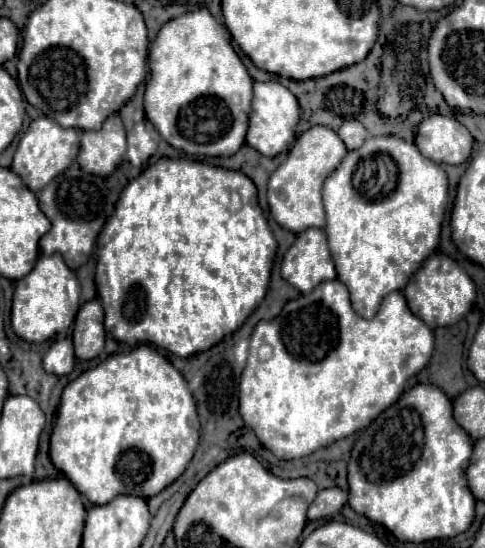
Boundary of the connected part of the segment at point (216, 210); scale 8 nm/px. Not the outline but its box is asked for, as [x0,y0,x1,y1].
[95,159,277,357]

